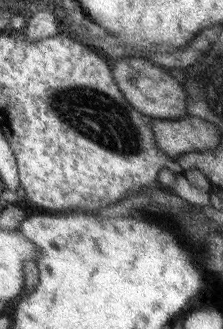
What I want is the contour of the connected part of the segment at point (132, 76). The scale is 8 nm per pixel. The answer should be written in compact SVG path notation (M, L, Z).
M139 57L119 59L113 67L113 75L116 76L116 83L119 85L125 100L129 101L143 115L171 121L184 119L187 116L186 92L181 82L177 82L156 64L151 65L149 61L139 59Z

